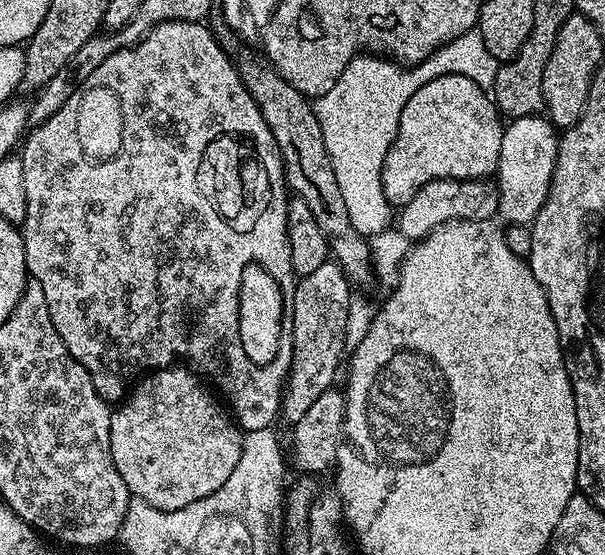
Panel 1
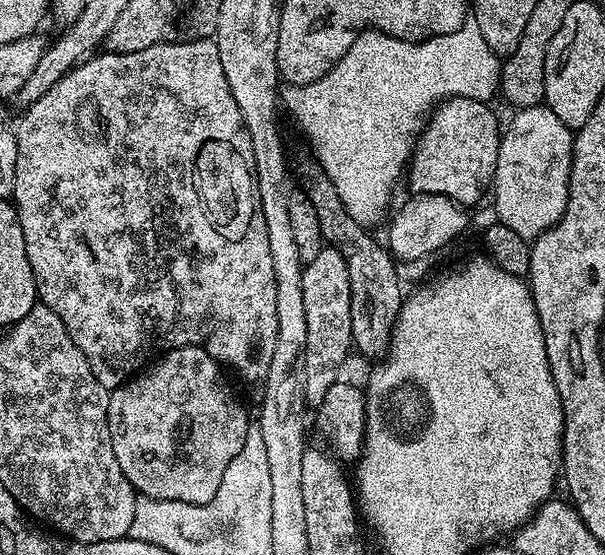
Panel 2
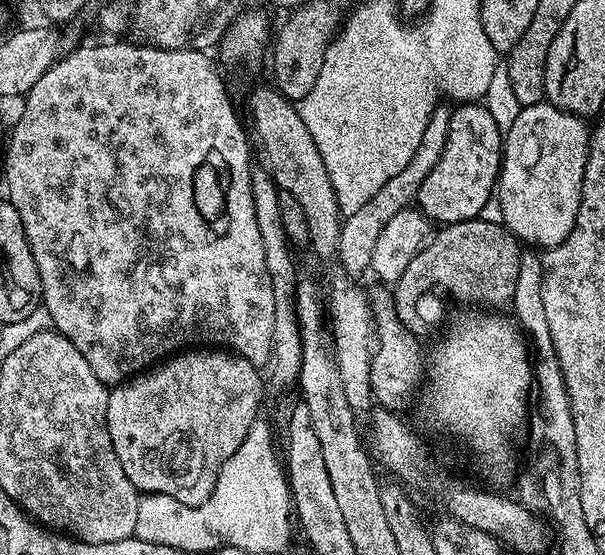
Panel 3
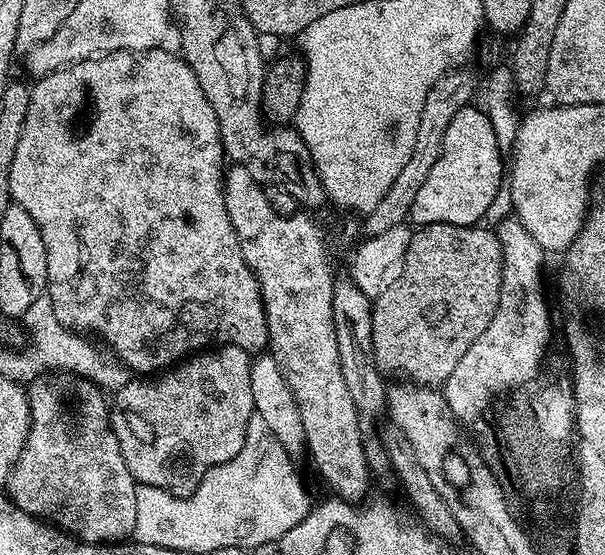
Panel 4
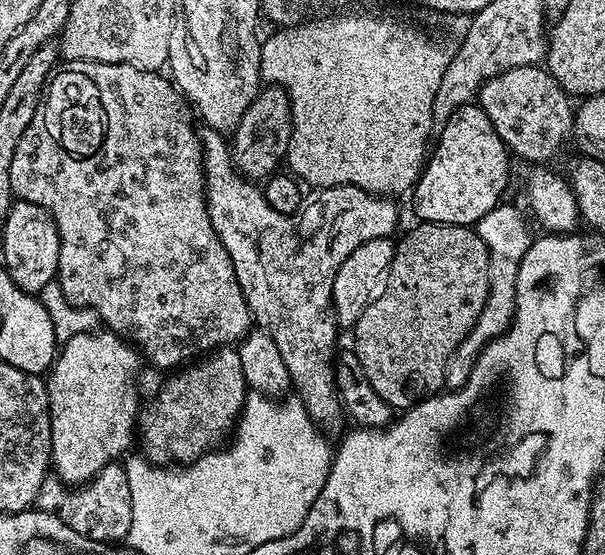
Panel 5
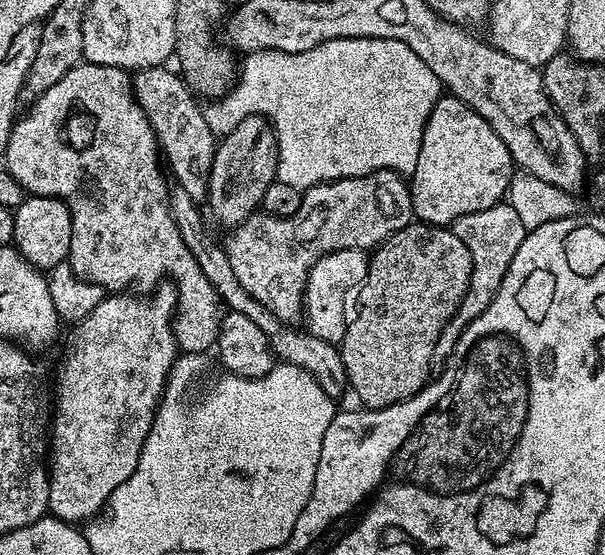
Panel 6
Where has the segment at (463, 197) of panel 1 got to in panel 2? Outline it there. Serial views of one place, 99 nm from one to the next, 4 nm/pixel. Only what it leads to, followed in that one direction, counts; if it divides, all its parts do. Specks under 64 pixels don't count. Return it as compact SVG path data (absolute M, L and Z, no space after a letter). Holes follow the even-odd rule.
M412 194L400 209L391 213L386 247L397 261L424 260L431 252L447 246L468 228L468 216L461 205L438 194Z

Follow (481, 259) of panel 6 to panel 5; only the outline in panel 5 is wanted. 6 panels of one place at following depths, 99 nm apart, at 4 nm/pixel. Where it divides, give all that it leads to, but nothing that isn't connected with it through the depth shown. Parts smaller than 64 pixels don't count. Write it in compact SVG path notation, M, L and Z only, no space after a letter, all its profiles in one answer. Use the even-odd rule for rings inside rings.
M507 202L497 204L494 210L484 215L474 227L479 237L486 242L487 252L490 254L490 290L487 291L486 304L482 308L478 322L456 348L445 369L445 385L449 389L463 387L481 349L489 341L501 336L512 324L513 314L516 313L518 268L534 239L523 214Z

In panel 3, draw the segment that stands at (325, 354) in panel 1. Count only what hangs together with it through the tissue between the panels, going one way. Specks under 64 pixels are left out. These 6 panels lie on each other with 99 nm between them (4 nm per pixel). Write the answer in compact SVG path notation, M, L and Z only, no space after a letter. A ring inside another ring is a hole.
M447 103L437 104L431 118L426 122L426 131L422 133L422 142L418 142L418 150L414 150L410 162L406 162L406 167L400 173L394 174L394 178L390 178L390 182L386 182L386 186L382 186L382 190L378 190L361 208L354 210L354 214L343 217L336 251L338 261L340 260L339 267L343 271L357 274L356 272L367 273L371 269L372 255L374 254L374 245L378 243L378 234L382 234L386 222L390 222L390 218L394 218L394 214L413 207L418 190L422 186L422 182L426 180L426 174L430 174L430 170L438 162L438 158L442 156L448 132L452 128L452 113L453 109Z

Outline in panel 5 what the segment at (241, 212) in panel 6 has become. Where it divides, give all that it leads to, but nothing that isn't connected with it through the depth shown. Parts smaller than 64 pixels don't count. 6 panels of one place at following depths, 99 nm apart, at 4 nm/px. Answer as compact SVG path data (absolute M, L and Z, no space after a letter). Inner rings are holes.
M261 87L259 94L250 102L246 114L230 136L230 151L236 171L246 180L263 182L277 171L276 168L288 155L288 143L292 137L292 100L287 87Z

